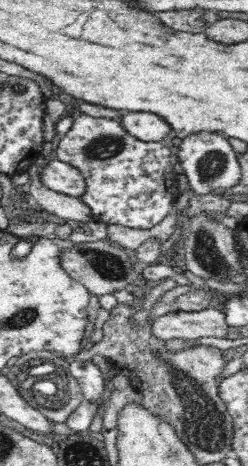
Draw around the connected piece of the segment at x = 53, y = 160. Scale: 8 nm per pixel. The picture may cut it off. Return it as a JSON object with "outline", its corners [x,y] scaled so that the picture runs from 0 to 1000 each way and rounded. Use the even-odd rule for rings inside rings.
{"outline":[[[214,335],[190,343],[161,371],[161,386],[194,403],[290,423],[323,425],[355,410],[347,378],[331,373],[331,365],[282,348],[250,345]]]}

